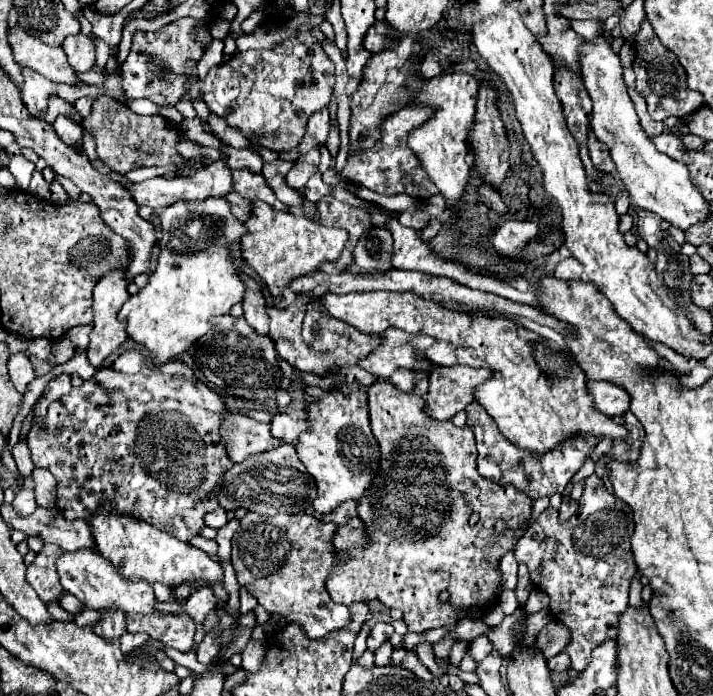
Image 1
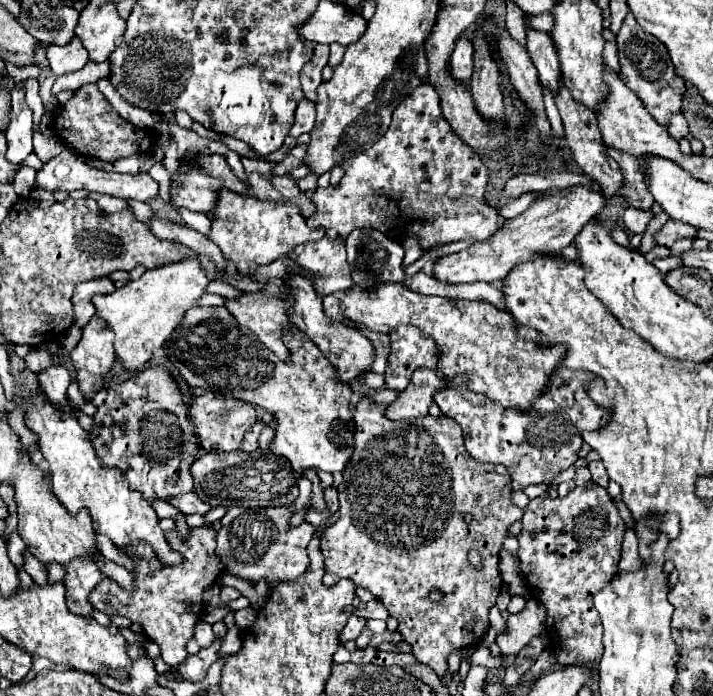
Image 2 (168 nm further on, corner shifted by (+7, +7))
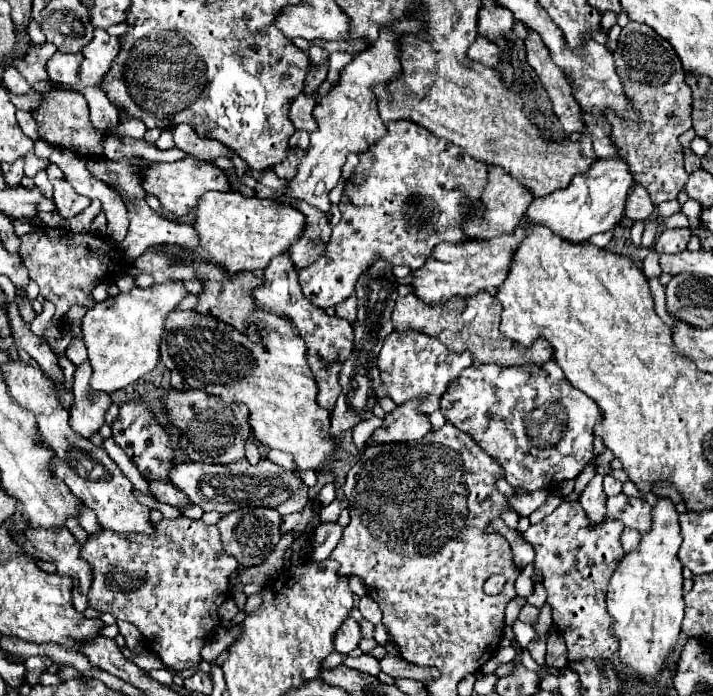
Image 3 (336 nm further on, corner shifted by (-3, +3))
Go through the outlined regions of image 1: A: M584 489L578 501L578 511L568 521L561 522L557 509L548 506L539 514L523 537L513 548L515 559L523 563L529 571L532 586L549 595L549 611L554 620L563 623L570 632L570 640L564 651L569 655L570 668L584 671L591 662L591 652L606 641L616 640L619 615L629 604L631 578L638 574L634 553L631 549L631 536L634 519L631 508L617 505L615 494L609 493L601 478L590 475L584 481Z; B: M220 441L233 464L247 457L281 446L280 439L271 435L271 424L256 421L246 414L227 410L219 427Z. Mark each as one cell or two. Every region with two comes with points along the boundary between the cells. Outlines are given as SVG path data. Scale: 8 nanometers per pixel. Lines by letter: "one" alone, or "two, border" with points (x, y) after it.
A: one
B: one

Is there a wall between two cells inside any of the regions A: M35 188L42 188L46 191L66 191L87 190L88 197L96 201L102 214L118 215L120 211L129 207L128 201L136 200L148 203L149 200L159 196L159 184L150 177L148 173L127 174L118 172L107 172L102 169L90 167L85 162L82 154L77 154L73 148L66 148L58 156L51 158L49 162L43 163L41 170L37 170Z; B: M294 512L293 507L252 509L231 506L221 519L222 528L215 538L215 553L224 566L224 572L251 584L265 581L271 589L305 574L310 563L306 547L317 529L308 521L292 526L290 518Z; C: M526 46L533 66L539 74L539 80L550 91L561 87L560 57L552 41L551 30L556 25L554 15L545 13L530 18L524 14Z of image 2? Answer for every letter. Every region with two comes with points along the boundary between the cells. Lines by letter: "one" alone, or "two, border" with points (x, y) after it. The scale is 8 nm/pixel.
A: two, border (89, 192), (108, 193), (127, 201)
B: one
C: two, border (532, 18), (530, 23), (534, 27), (550, 32)

